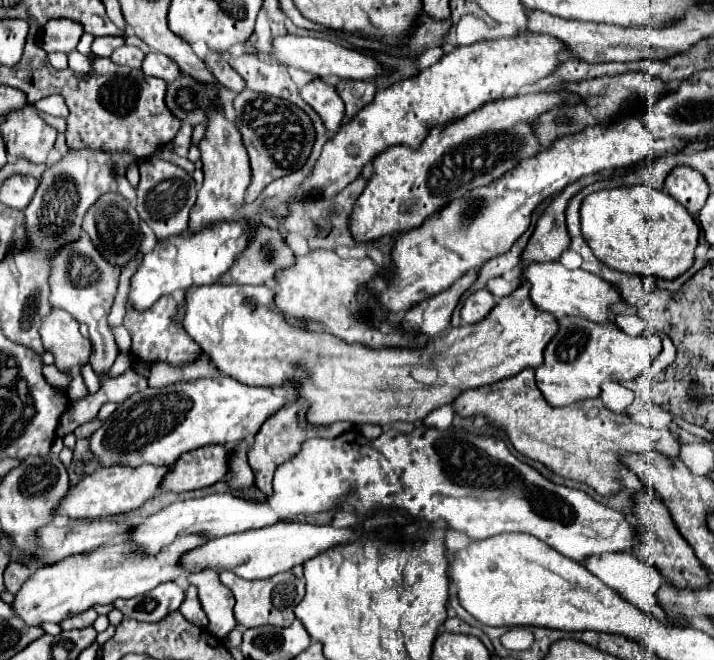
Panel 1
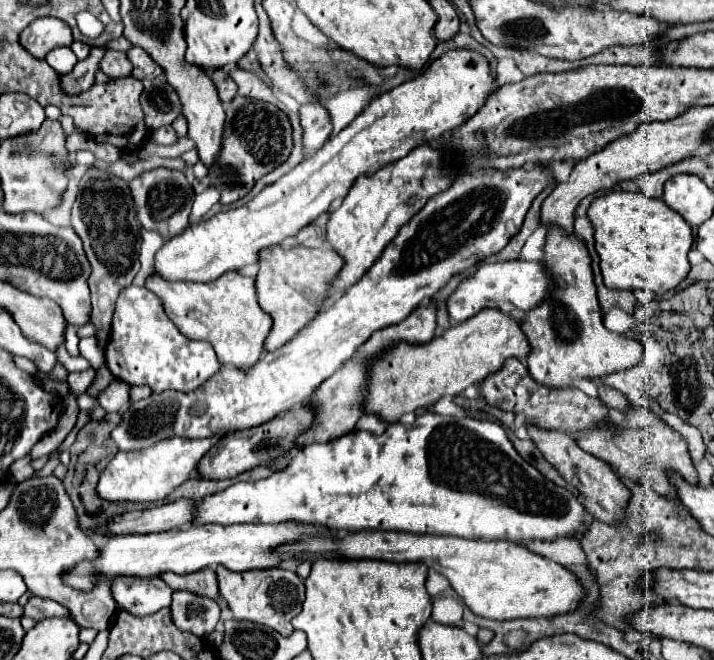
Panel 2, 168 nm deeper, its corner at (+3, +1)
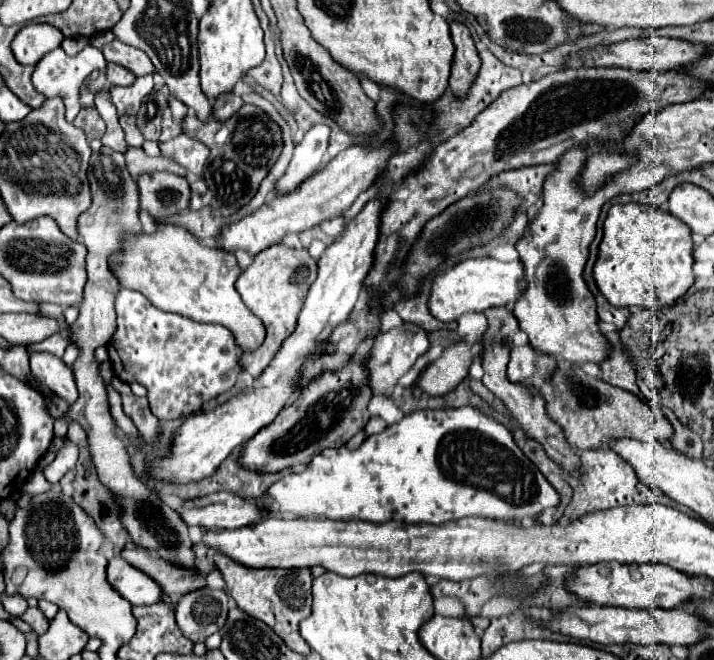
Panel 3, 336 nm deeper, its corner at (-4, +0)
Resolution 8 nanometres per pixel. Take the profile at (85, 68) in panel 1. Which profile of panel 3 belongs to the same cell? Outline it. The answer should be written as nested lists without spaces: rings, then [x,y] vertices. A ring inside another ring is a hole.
[[[142,75],[130,87],[112,87],[112,101],[116,105],[118,115],[136,115],[140,109],[140,101],[144,95],[152,91],[152,75]]]

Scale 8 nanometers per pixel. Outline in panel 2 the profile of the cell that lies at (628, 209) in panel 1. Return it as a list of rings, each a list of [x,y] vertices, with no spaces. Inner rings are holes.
[[[607,190],[591,202],[587,218],[595,232],[595,250],[601,258],[599,266],[607,288],[641,288],[649,294],[663,294],[687,276],[687,252],[693,244],[693,232],[685,218],[661,198],[649,198],[641,192]]]

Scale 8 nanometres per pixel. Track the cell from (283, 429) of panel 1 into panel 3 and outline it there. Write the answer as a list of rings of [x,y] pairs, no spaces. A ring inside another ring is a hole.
[[[404,323],[396,329],[390,329],[386,333],[378,333],[374,337],[372,349],[366,355],[366,367],[370,373],[370,383],[374,385],[374,395],[384,393],[384,395],[392,395],[398,379],[416,363],[416,359],[420,355],[424,355],[428,351],[428,335],[424,329],[420,329],[418,325],[412,323]]]

